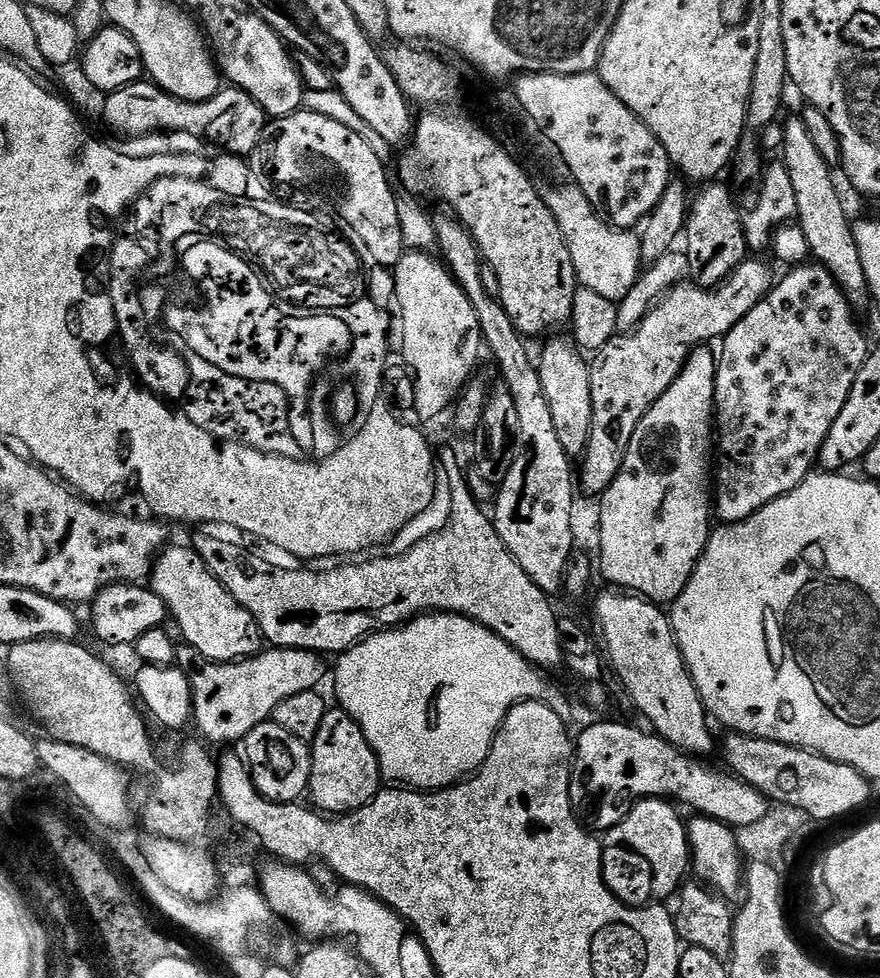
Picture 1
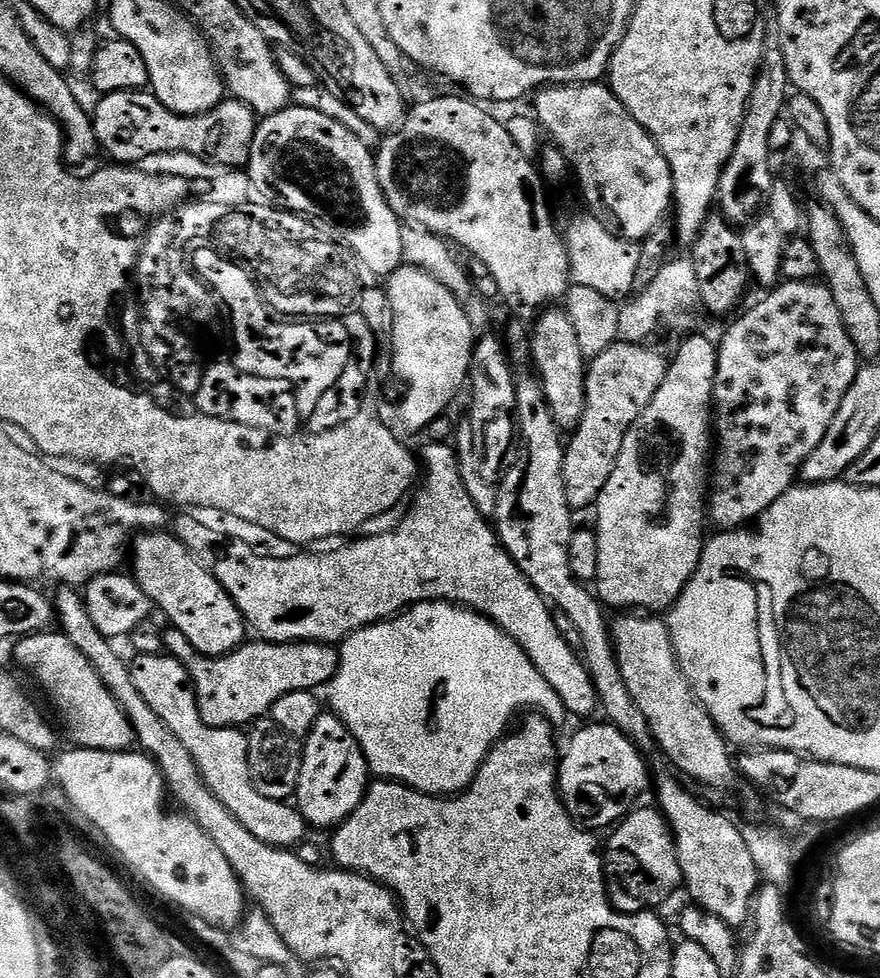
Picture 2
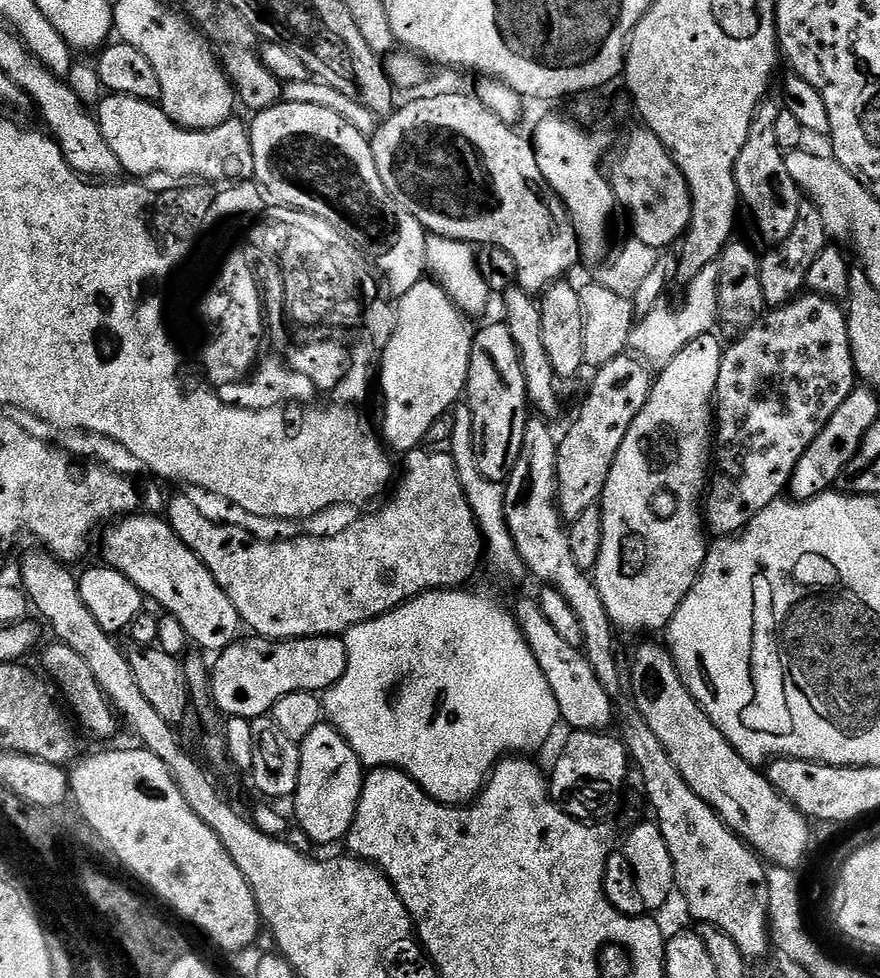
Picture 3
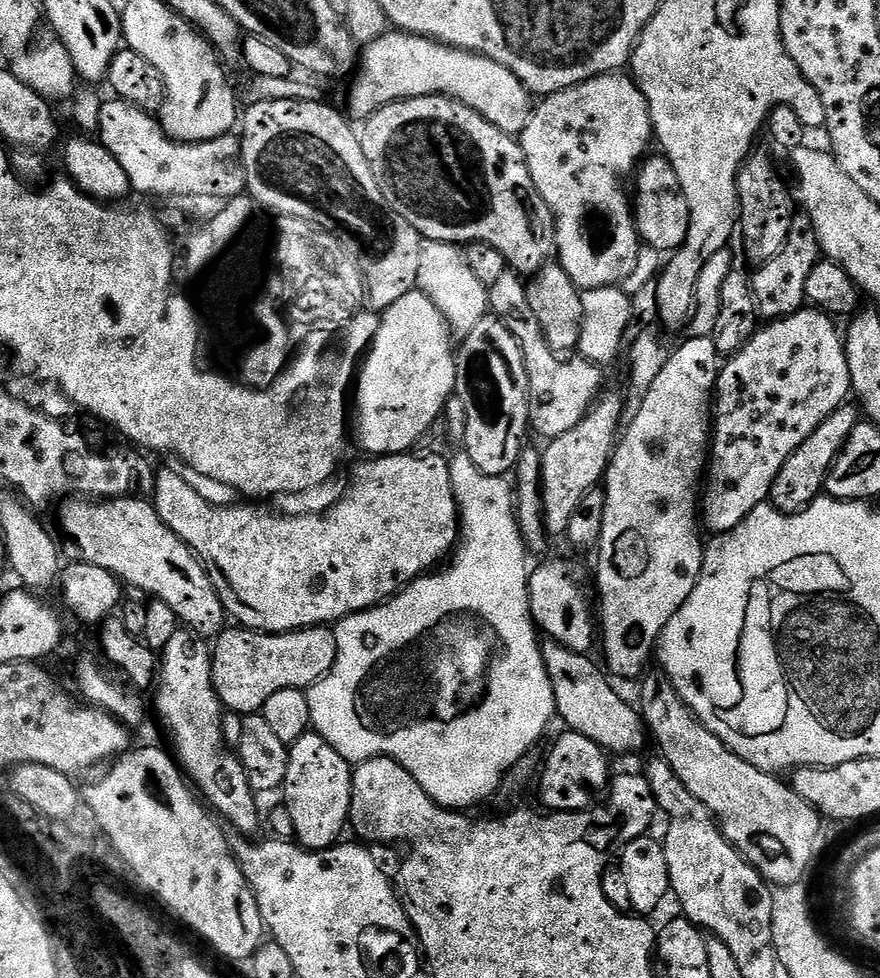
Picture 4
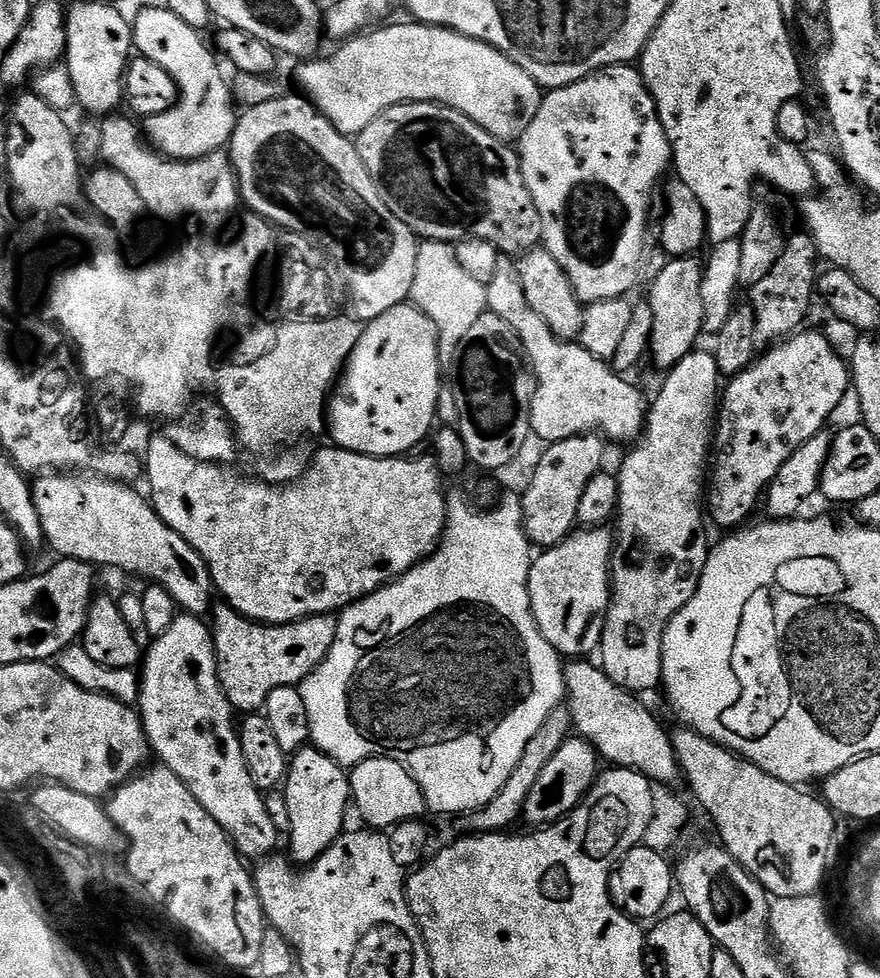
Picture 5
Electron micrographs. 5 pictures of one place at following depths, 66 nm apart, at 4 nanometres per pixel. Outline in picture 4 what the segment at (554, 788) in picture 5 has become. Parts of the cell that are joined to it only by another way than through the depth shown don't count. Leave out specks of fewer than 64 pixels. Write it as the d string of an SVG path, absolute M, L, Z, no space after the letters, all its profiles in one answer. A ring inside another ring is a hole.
M564 730L564 733L562 733L561 736L557 738L556 745L554 745L553 748L549 750L548 761L546 761L545 764L543 761L542 771L538 776L538 784L540 780L540 800L545 804L541 805L543 805L543 807L550 812L583 812L593 807L593 805L595 805L597 801L599 801L596 799L598 799L599 796L603 794L603 792L607 793L610 788L610 775L608 776L608 760L610 760L609 753L600 748L598 746L598 742L590 742L590 738L586 738L582 734L578 734L577 732L573 732L571 730Z

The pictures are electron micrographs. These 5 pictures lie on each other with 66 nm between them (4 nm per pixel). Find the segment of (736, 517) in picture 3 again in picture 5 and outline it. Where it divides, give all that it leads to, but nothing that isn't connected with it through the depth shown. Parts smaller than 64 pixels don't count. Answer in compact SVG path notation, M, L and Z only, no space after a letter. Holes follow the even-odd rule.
M797 331L795 334L779 341L775 346L769 347L765 354L757 355L752 361L752 365L740 372L737 376L731 377L727 381L726 387L722 392L722 403L718 408L718 423L714 429L714 464L716 460L716 469L710 472L710 487L706 492L706 512L712 520L720 528L728 528L724 530L732 530L737 526L743 525L744 520L756 508L756 503L761 503L762 497L765 495L766 489L776 479L778 470L782 470L782 466L794 454L794 450L801 448L806 442L810 442L810 438L814 438L817 434L825 431L829 418L834 412L834 408L838 406L838 402L842 401L843 396L850 390L850 368L838 353L832 349L832 344L820 332L804 332Z

